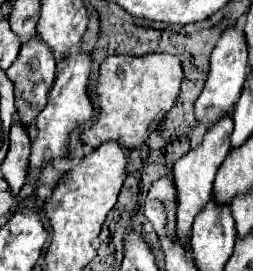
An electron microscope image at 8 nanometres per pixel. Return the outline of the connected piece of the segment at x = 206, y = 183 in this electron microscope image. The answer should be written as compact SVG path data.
M224 115L220 121L216 121L214 125L208 127L202 143L196 149L190 149L184 157L180 157L174 163L172 173L174 173L174 183L176 183L176 189L178 189L178 239L184 245L188 245L188 231L192 229L194 217L204 207L204 203L210 201L210 197L212 197L214 175L216 175L220 163L226 159L226 155L230 151L232 127L234 127L234 121L230 119L230 115Z

